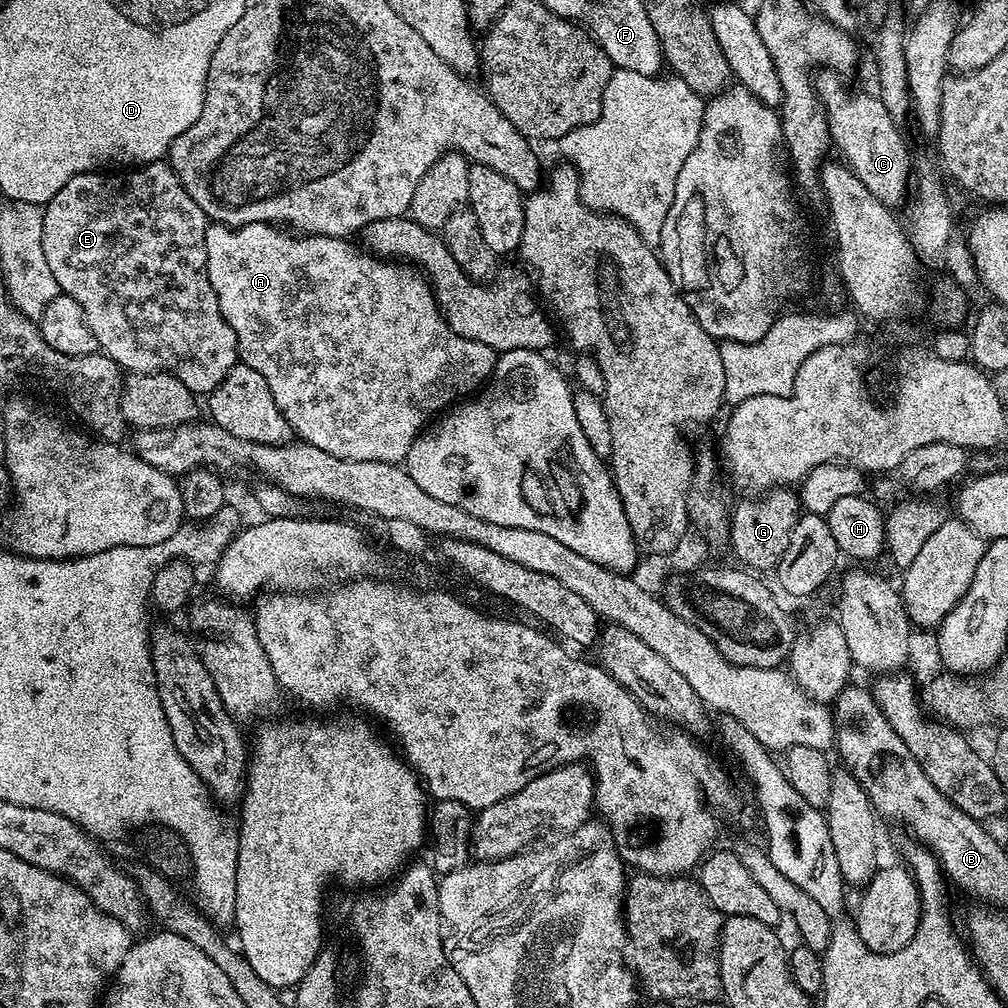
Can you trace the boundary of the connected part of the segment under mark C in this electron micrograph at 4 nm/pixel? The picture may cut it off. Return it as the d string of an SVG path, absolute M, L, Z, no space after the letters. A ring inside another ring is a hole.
M821 69L814 78L816 94L821 100L825 112L828 113L828 128L831 141L836 144L842 152L843 161L848 165L864 186L883 205L891 208L898 208L906 196L908 180L910 178L910 152L906 142L899 130L899 123L893 119L886 106L877 95L864 92L852 92L846 89L845 80L841 73L832 69Z

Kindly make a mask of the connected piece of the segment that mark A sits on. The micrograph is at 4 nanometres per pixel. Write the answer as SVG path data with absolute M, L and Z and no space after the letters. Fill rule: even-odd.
M212 222L206 230L206 266L210 286L214 286L222 318L230 322L230 330L234 330L236 335L239 359L250 366L250 370L258 370L258 374L266 378L266 386L270 386L270 394L274 394L278 410L282 410L286 422L290 422L293 433L303 443L318 446L318 450L326 450L326 454L334 454L334 458L403 465L408 459L410 446L425 431L429 423L428 416L435 417L461 398L471 397L491 377L498 354L491 344L462 338L444 321L444 313L436 303L432 285L415 267L373 256L359 247L356 249L352 242L351 239L338 236L289 234L283 227L274 224L247 224L241 228L229 228L227 224Z

